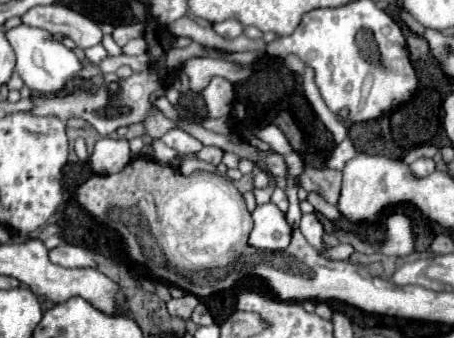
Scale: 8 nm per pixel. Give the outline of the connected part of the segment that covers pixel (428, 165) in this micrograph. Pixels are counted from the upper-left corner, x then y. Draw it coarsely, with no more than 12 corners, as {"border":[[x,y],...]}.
{"border":[[420,158],[408,168],[416,178],[426,178],[434,172],[430,158]]}

